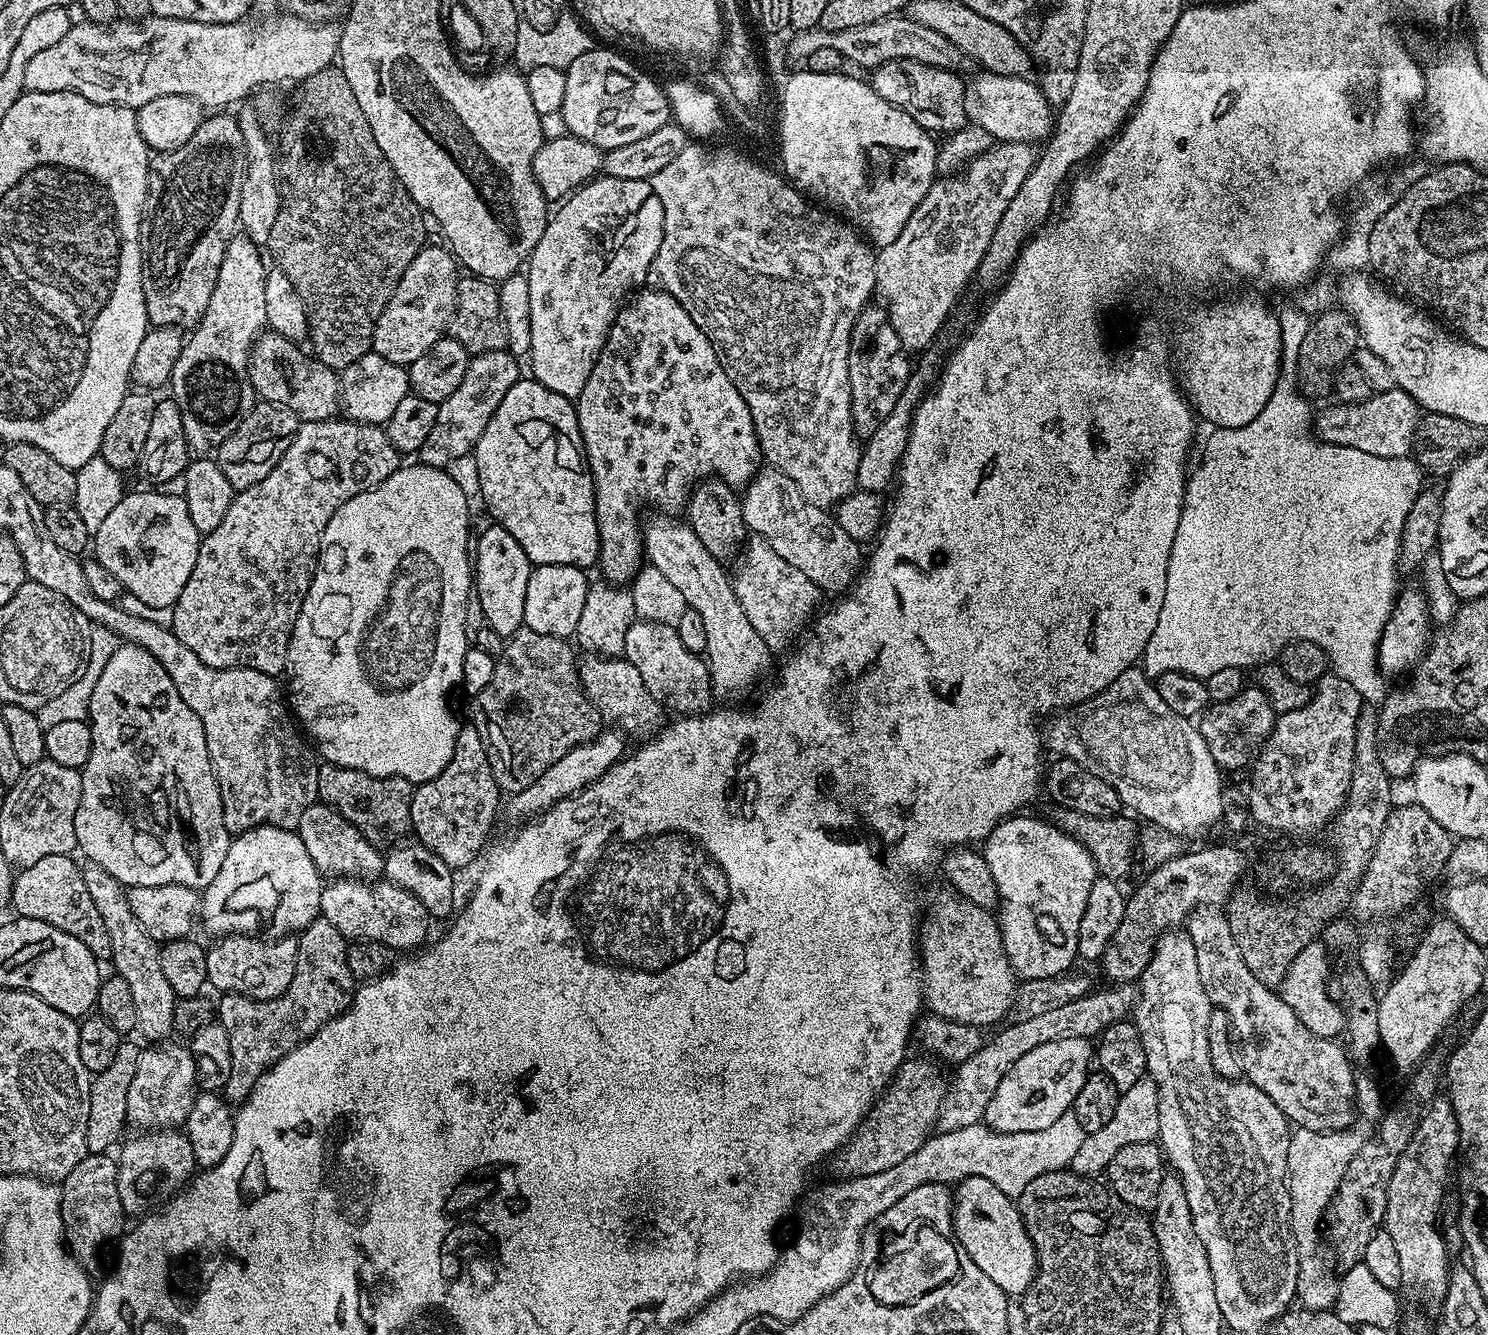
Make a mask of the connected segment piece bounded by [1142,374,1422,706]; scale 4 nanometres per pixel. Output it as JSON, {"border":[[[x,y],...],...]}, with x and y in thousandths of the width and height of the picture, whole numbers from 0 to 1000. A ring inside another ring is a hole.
{"border":[[[863,280],[858,287],[856,295],[853,295],[853,301],[848,304],[848,310],[845,310],[843,316],[837,316],[837,319],[831,321],[817,321],[813,325],[809,333],[809,342],[804,351],[800,351],[796,363],[794,388],[792,388],[792,400],[789,400],[789,409],[786,412],[786,424],[784,430],[784,448],[781,448],[778,469],[776,469],[776,475],[773,475],[773,481],[770,481],[767,492],[767,500],[772,507],[791,503],[808,508],[824,499],[841,502],[857,495],[864,483],[869,482],[870,479],[877,479],[888,484],[894,503],[905,508],[905,511],[913,517],[919,528],[927,529],[930,527],[931,515],[925,497],[925,488],[927,486],[930,470],[938,453],[942,394],[945,394],[945,385],[948,385],[948,379],[950,379],[950,373],[953,373],[956,367],[956,351],[951,344],[946,342],[926,343],[923,340],[915,340],[915,337],[910,337],[907,334],[888,331],[883,326],[883,306],[882,309],[881,304],[880,297],[874,293],[872,285],[868,281]]]}

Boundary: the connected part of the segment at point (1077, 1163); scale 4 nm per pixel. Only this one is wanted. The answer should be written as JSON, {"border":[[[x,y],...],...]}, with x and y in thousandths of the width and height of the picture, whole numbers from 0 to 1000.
{"border":[[[769,807],[762,810],[759,816],[753,819],[751,831],[741,846],[735,846],[729,850],[727,858],[724,858],[724,864],[722,864],[719,875],[727,881],[736,882],[744,876],[745,871],[754,861],[754,858],[762,858],[763,857],[774,857],[779,852],[778,846],[778,819],[777,811],[774,807]]]}

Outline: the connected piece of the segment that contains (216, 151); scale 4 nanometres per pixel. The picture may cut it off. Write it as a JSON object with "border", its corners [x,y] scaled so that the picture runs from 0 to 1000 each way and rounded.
{"border":[[[140,85],[128,100],[123,109],[120,109],[120,112],[114,114],[106,114],[99,121],[99,142],[98,142],[98,151],[94,158],[94,187],[97,194],[97,201],[95,202],[95,217],[98,223],[98,235],[100,243],[106,246],[120,246],[122,247],[128,246],[134,242],[138,235],[138,229],[141,229],[141,220],[144,220],[144,214],[147,208],[147,202],[149,199],[149,193],[152,190],[152,184],[156,181],[157,175],[160,171],[161,163],[161,149],[163,148],[163,133],[164,133],[164,122],[165,115],[164,115],[164,104],[161,97],[161,91],[158,86],[153,85]]]}

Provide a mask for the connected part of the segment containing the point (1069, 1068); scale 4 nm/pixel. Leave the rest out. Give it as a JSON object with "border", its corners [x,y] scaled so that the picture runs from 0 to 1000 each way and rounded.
{"border":[[[722,779],[703,781],[700,786],[701,791],[702,797],[686,796],[684,800],[685,818],[673,817],[671,828],[665,830],[663,841],[667,848],[703,846],[708,840],[711,840],[714,834],[719,832],[720,826],[724,822],[724,816],[727,816],[733,805],[731,801],[731,794],[733,797],[732,783]]]}

